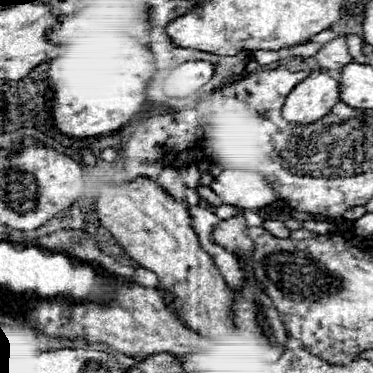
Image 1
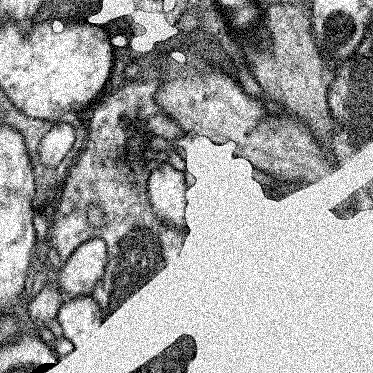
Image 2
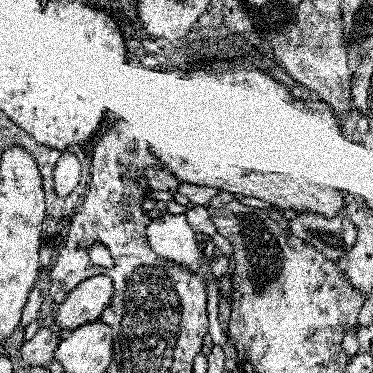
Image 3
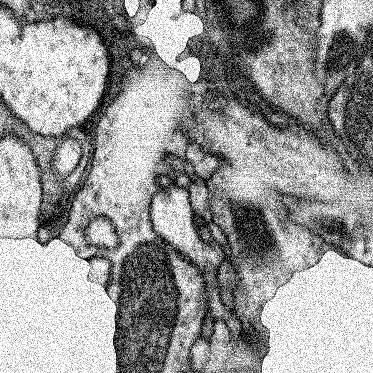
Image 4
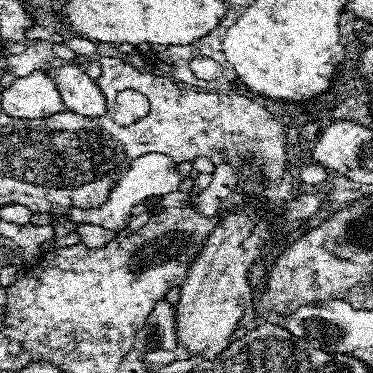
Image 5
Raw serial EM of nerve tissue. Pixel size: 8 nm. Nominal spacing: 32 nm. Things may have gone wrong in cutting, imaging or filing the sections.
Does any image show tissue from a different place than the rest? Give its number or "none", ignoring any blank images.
none

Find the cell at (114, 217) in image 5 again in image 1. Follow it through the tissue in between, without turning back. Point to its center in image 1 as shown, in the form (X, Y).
(249, 190)

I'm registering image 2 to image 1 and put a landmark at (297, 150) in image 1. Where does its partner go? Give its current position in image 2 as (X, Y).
(134, 247)

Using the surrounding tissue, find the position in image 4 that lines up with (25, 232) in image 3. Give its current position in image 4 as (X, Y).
(21, 219)

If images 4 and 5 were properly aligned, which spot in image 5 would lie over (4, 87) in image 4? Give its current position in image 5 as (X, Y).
(268, 0)

